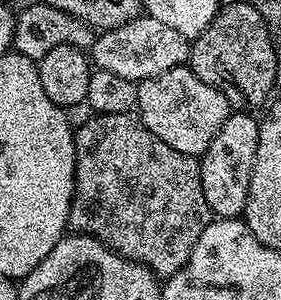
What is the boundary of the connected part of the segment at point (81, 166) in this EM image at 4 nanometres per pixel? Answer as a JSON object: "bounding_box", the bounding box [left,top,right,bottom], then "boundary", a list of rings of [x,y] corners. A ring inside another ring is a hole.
{"bounding_box":[68,113,211,279],"boundary":[[[132,113],[98,114],[90,119],[78,125],[73,136],[75,184],[68,229],[99,239],[107,249],[146,266],[158,279],[170,278],[185,267],[195,244],[199,244],[199,236],[203,236],[203,228],[211,221],[209,205],[203,197],[200,161],[194,155],[175,152],[171,144],[163,144]]]}

